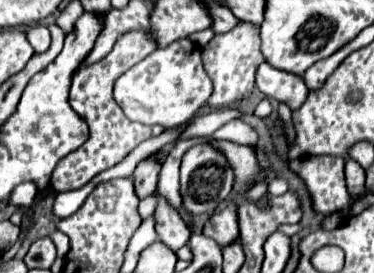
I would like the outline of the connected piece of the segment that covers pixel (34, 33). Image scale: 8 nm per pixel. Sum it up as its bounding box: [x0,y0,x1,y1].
[26,26,50,52]

